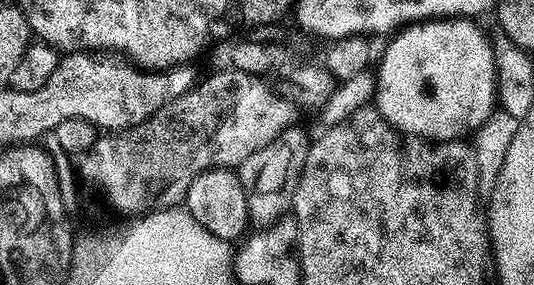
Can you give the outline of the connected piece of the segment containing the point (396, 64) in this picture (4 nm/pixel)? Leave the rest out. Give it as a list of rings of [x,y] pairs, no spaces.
[[[468,17],[433,19],[405,26],[387,40],[388,48],[384,56],[378,59],[380,71],[375,72],[374,106],[396,130],[433,141],[460,141],[471,136],[492,118],[498,107],[496,76],[493,74],[494,47],[490,39],[472,23],[475,22]]]

